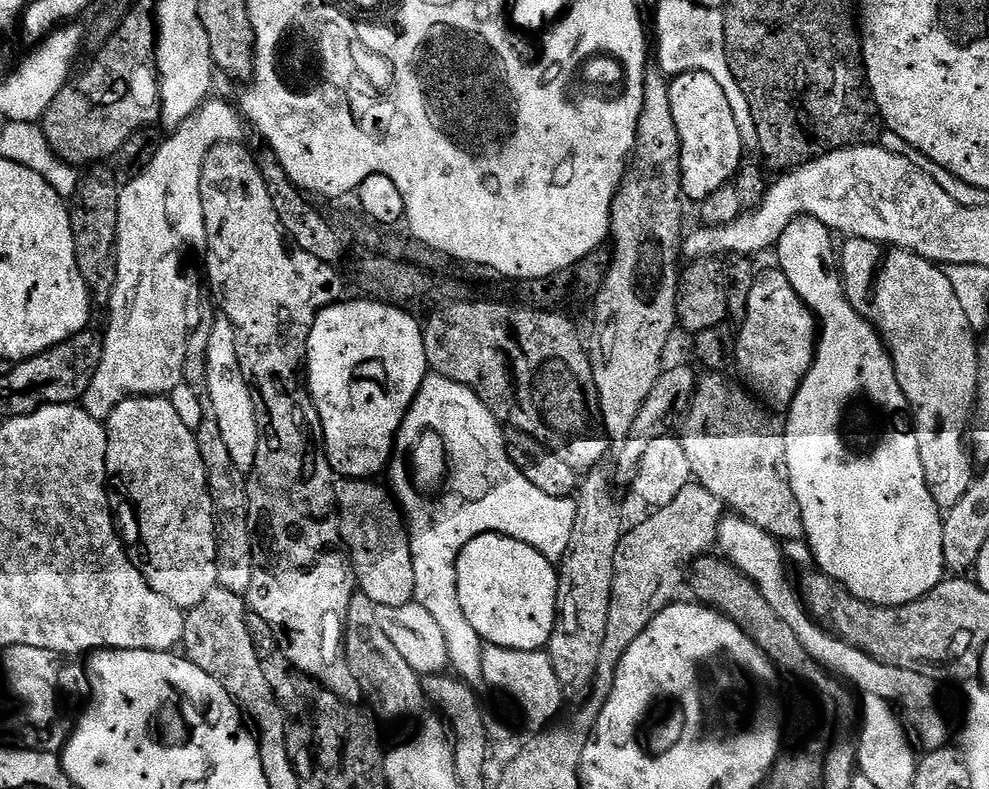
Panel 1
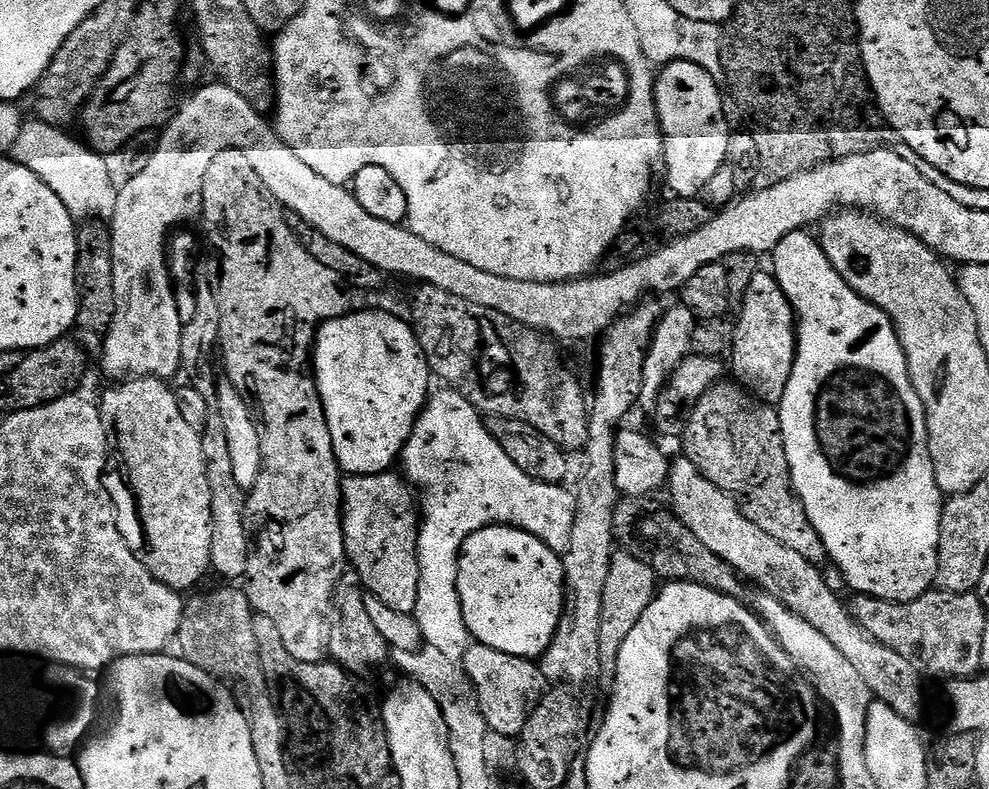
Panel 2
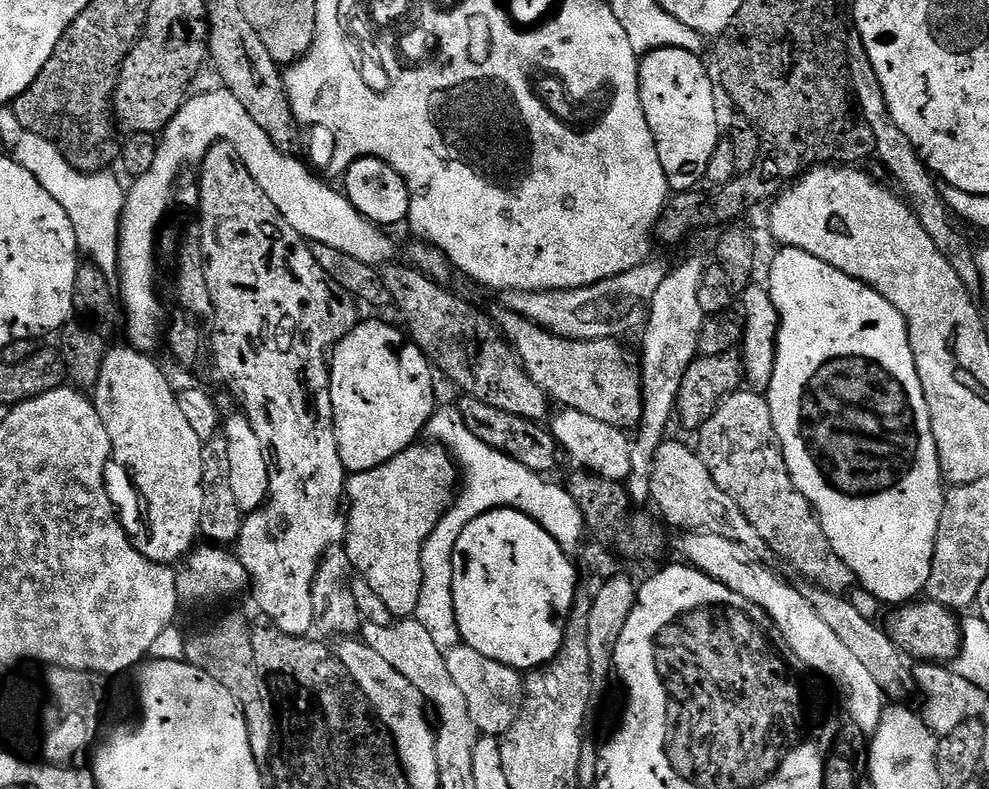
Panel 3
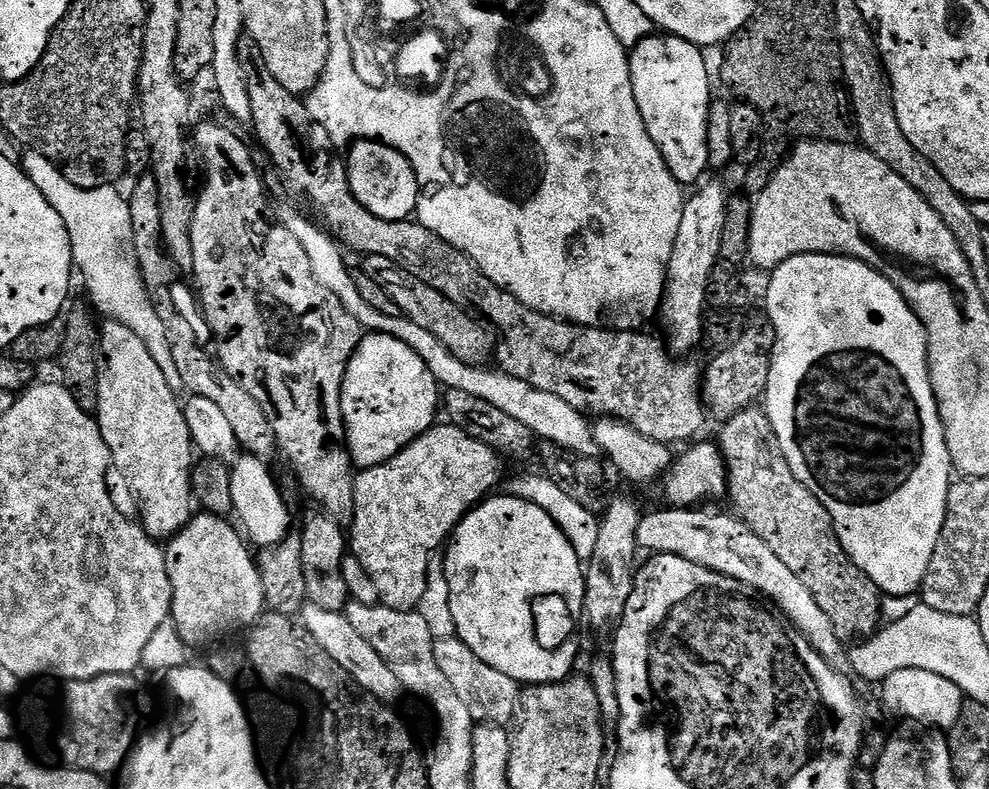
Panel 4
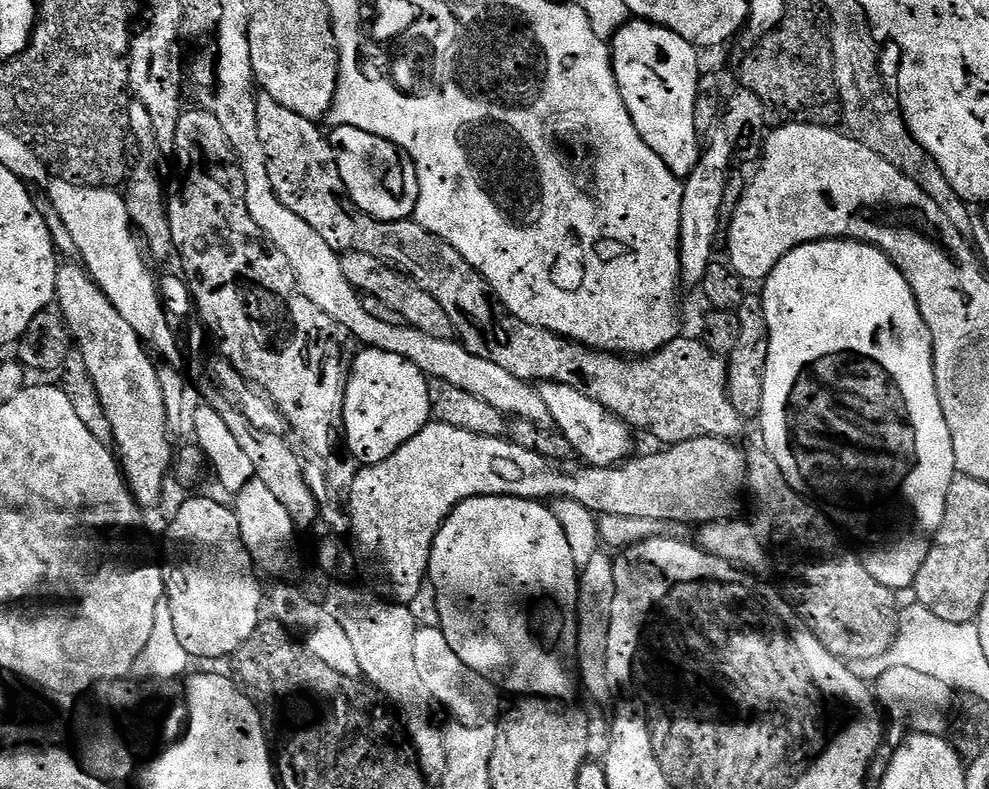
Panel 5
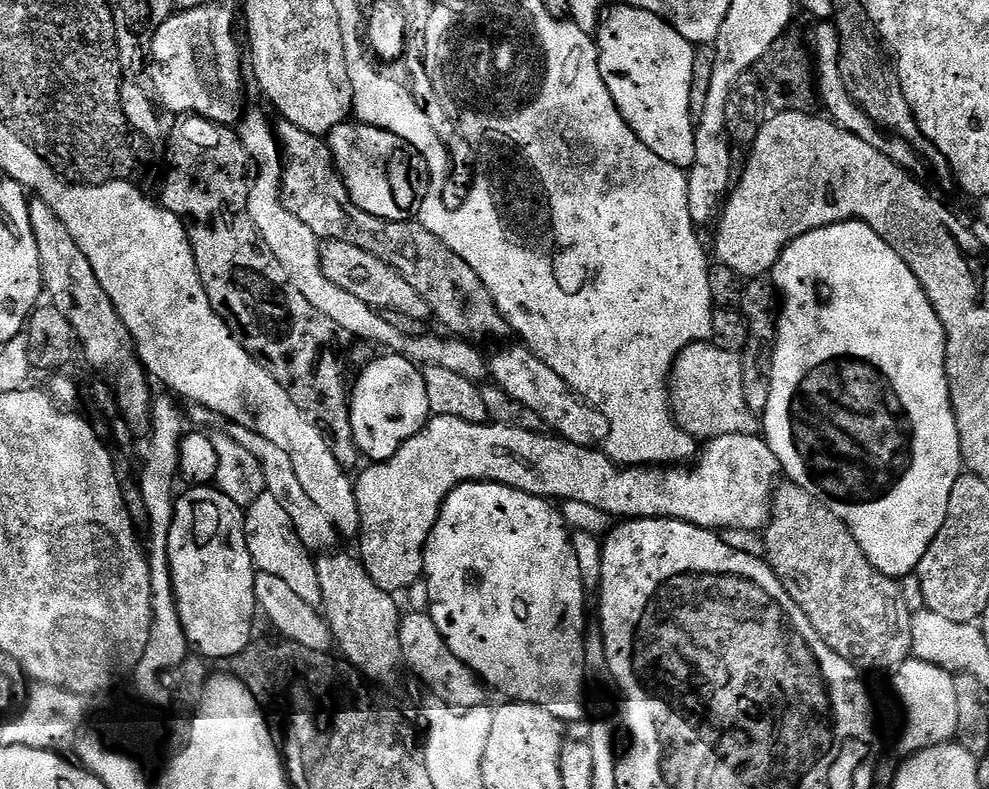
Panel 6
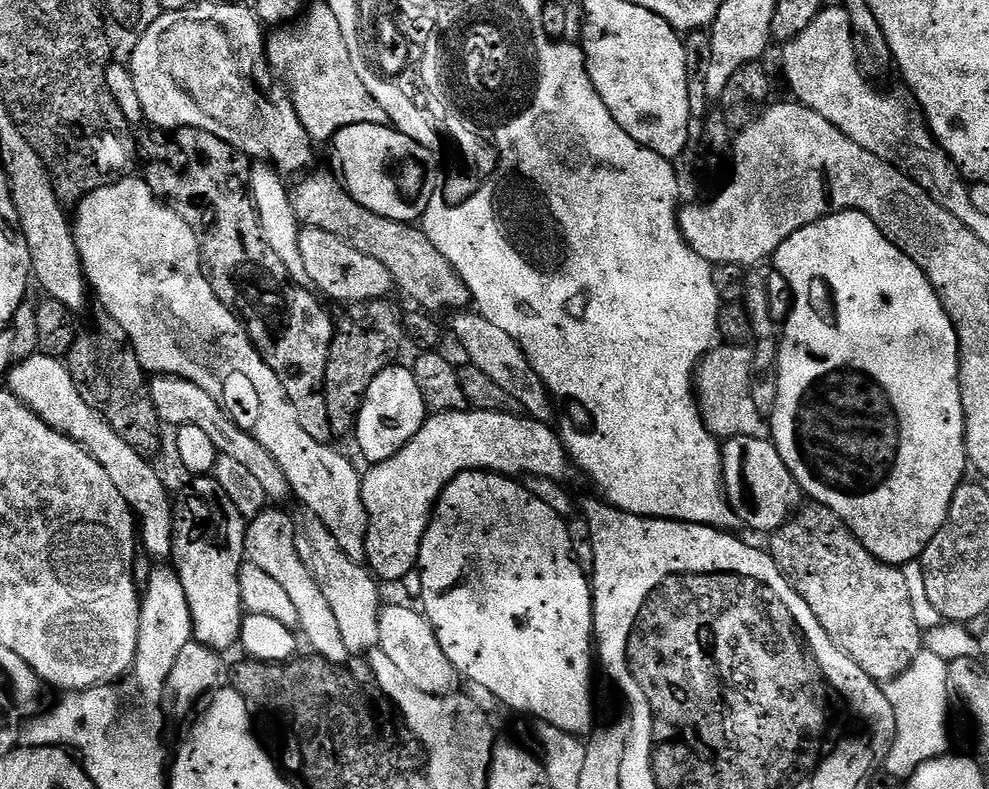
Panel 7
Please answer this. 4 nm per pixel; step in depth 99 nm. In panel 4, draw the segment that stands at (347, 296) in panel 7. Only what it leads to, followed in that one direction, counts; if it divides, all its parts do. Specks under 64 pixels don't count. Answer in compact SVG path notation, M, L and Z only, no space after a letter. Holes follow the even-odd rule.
M364 256L362 262L364 262L363 275L374 278L374 282L378 282L382 290L386 290L394 306L400 308L402 315L410 322L414 322L414 326L422 326L422 330L430 330L430 334L434 334L434 338L438 338L438 342L446 346L446 350L454 354L454 358L477 366L487 365L493 359L493 333L481 321L466 314L458 306L454 306L450 298L438 294L434 286L426 286L426 282L414 278L410 270L399 268L391 258Z

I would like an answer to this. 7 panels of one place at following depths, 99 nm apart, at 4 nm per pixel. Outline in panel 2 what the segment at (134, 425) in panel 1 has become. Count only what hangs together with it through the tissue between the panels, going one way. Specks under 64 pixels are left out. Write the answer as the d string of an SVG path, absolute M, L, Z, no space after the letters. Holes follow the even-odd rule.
M138 376L135 378L125 379L117 388L112 388L105 394L101 400L98 400L100 409L100 417L108 431L108 438L111 447L120 455L120 460L124 463L124 468L128 471L128 484L132 487L132 492L136 495L136 508L140 511L140 524L144 527L144 536L148 539L148 553L143 553L142 559L144 565L150 570L150 574L154 578L158 578L158 582L162 582L166 586L175 588L177 592L187 593L187 588L192 588L204 575L209 575L212 563L210 562L210 542L212 541L212 511L210 510L210 482L206 474L206 454L202 454L202 438L200 433L194 430L194 426L182 419L182 414L178 414L178 402L173 389L169 387L165 381L157 380L154 376Z

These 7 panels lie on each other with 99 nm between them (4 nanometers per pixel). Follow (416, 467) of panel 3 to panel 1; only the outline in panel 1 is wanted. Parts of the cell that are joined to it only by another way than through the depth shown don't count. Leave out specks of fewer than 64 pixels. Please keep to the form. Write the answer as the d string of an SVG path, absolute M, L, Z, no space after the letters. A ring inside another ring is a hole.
M340 478L335 481L334 487L336 490L336 507L338 509L338 515L340 518L340 539L342 541L343 547L346 549L346 555L352 565L352 575L356 578L356 583L358 585L359 591L366 594L366 598L370 598L370 602L374 602L377 606L406 606L407 604L413 603L414 600L414 558L410 554L410 538L408 537L408 525L404 518L404 513L400 510L400 505L396 503L391 491L387 487L383 488L382 485L376 484L380 482L373 482L371 479L367 480L349 480L347 478Z

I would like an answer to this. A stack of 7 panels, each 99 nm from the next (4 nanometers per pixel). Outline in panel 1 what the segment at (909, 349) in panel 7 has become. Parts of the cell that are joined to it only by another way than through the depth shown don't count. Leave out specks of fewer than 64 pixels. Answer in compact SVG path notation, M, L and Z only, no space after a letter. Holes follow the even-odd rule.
M799 216L797 220L790 222L790 226L786 226L782 238L776 243L774 249L774 255L780 259L778 261L780 271L786 274L786 278L790 278L790 286L794 286L798 298L806 302L806 306L812 311L819 324L816 357L812 368L800 384L798 394L792 400L792 407L786 412L788 416L784 424L786 462L790 470L794 498L802 510L806 544L812 547L812 556L816 559L815 567L837 580L846 590L850 590L852 596L878 606L902 606L930 594L930 590L934 590L934 586L938 586L941 580L945 579L946 569L942 554L944 541L942 510L936 505L926 486L926 474L922 470L922 454L918 450L916 429L910 419L906 394L902 394L902 386L898 386L898 374L894 374L894 362L887 348L884 347L884 339L880 337L876 327L870 321L863 320L854 310L852 303L848 301L848 295L844 292L844 281L840 275L838 248L837 245L832 245L832 239L834 239L833 233L825 224L818 222L813 216Z

